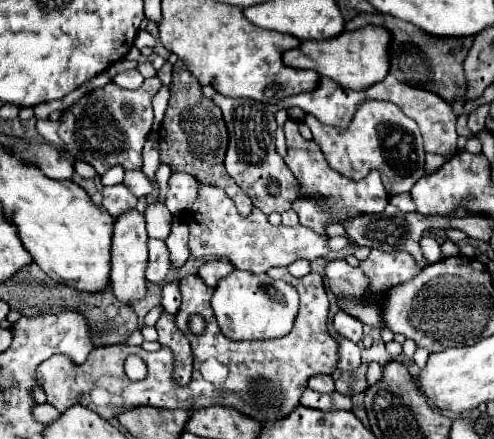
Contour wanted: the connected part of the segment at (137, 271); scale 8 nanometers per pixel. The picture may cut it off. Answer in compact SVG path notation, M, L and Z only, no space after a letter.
M131 210L123 212L113 222L113 246L111 246L111 284L115 296L125 302L133 304L135 300L145 296L145 268L147 268L149 239L145 230L145 218L141 212Z

